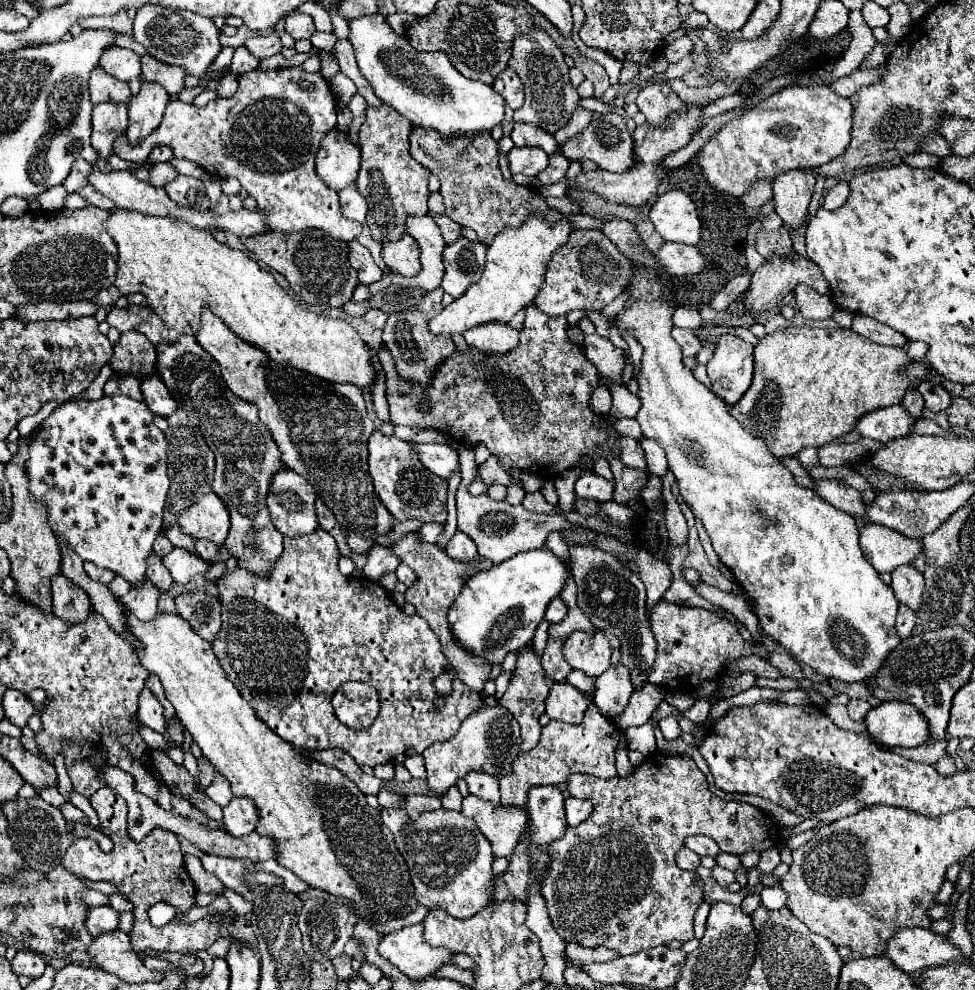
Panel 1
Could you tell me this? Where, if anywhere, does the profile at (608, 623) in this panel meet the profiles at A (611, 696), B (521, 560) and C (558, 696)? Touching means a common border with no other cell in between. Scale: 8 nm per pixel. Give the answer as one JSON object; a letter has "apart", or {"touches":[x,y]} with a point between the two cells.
{"A":{"touches":[629,673]},"B":{"touches":[571,566]},"C":"apart"}

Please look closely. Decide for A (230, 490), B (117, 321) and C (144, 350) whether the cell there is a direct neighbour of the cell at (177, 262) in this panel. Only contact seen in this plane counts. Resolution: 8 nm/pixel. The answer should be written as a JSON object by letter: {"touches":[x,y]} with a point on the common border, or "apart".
{"A":{"touches":[187,334]},"B":{"touches":[158,316]},"C":"apart"}

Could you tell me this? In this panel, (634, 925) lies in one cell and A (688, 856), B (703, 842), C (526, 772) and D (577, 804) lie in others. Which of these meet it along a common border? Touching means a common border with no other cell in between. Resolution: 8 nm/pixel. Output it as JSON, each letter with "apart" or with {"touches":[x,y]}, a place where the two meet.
{"A":{"touches":[678,865]},"B":{"touches":[703,835]},"C":{"touches":[591,774]},"D":{"touches":[590,812]}}

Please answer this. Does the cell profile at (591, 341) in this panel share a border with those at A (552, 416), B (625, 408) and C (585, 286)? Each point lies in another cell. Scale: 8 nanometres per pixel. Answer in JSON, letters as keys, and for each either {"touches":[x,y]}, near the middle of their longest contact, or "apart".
{"A":{"touches":[591,363]},"B":{"touches":[613,382]},"C":"apart"}

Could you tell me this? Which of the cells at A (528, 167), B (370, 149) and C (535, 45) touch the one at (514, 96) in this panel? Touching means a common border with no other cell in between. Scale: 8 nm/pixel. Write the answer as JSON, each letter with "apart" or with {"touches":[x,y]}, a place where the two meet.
{"A":"apart","B":"apart","C":{"touches":[522,85]}}

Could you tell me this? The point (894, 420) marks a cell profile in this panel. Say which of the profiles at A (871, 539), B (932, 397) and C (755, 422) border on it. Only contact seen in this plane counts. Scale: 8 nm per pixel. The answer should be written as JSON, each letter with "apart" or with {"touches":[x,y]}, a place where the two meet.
{"A":"apart","B":"apart","C":{"touches":[874,409]}}

